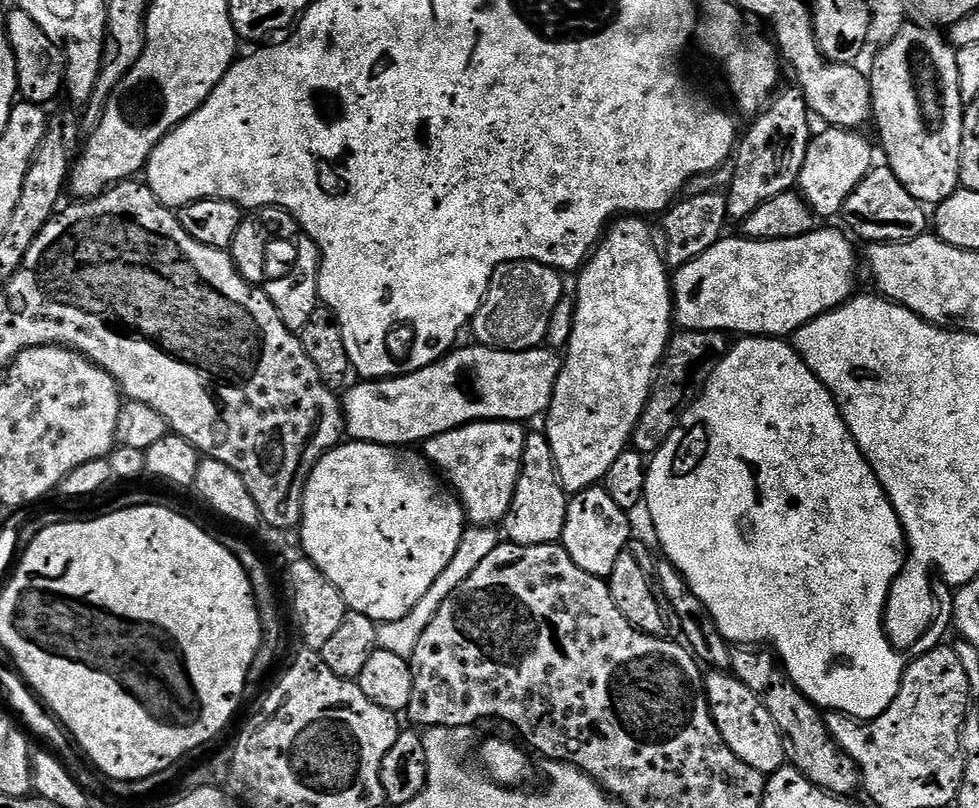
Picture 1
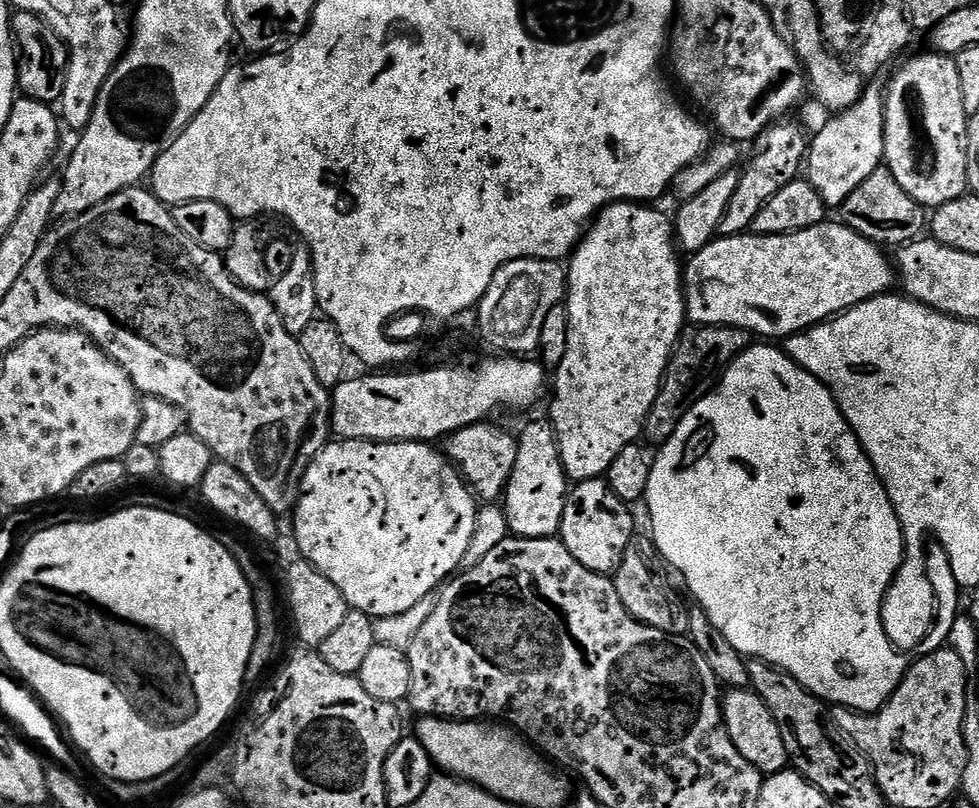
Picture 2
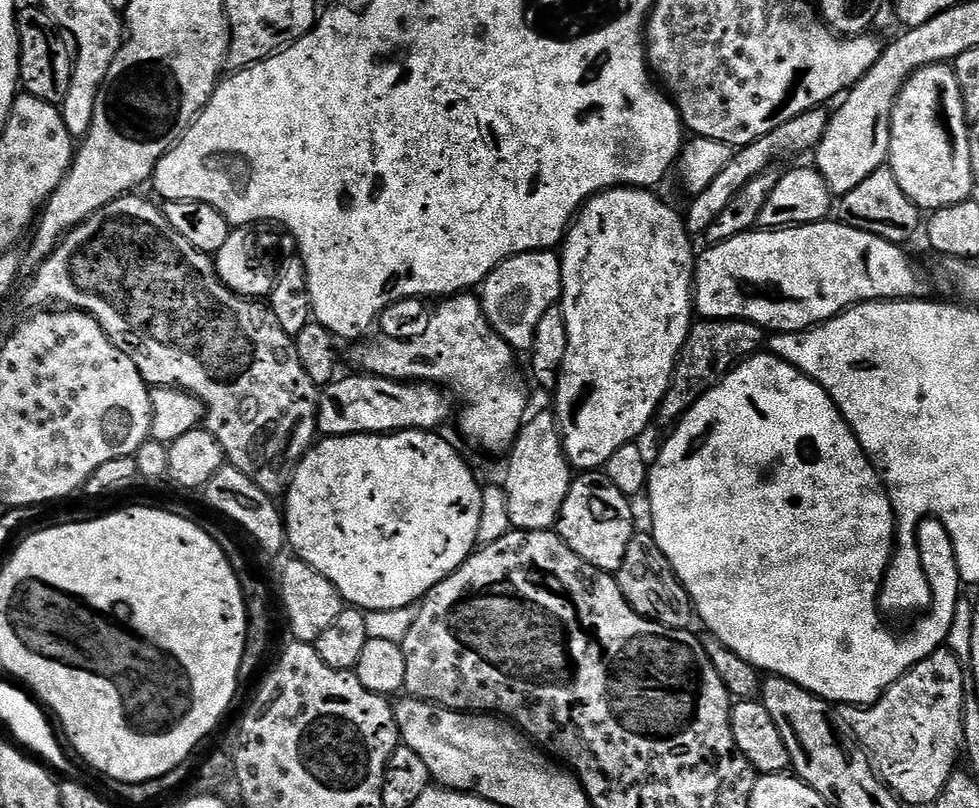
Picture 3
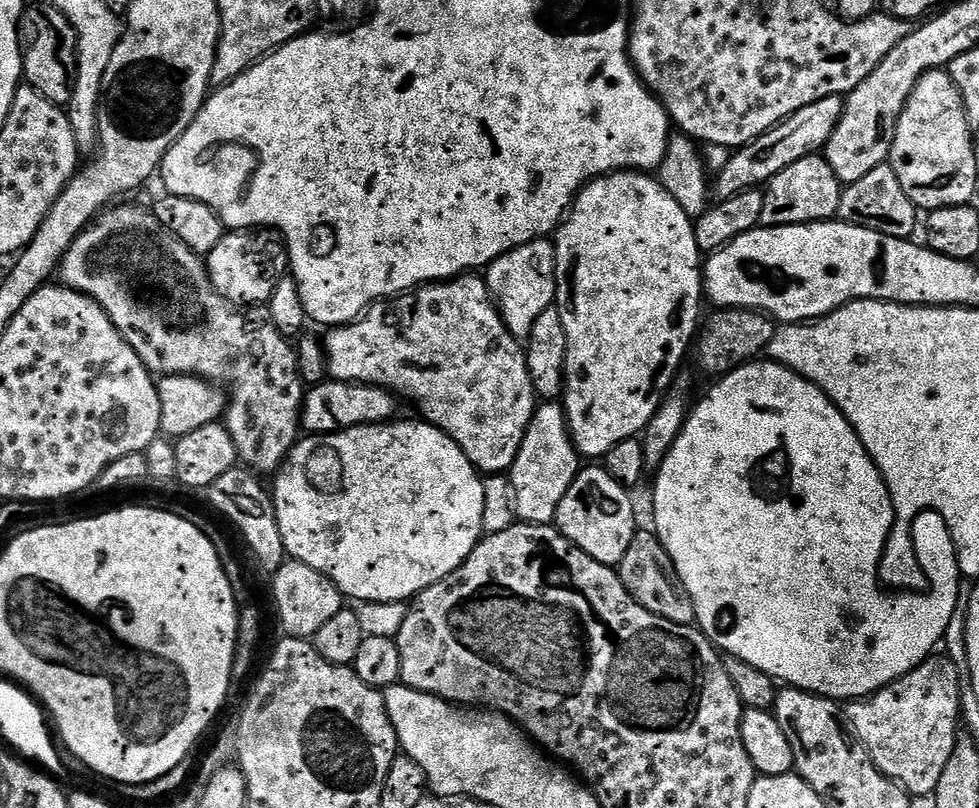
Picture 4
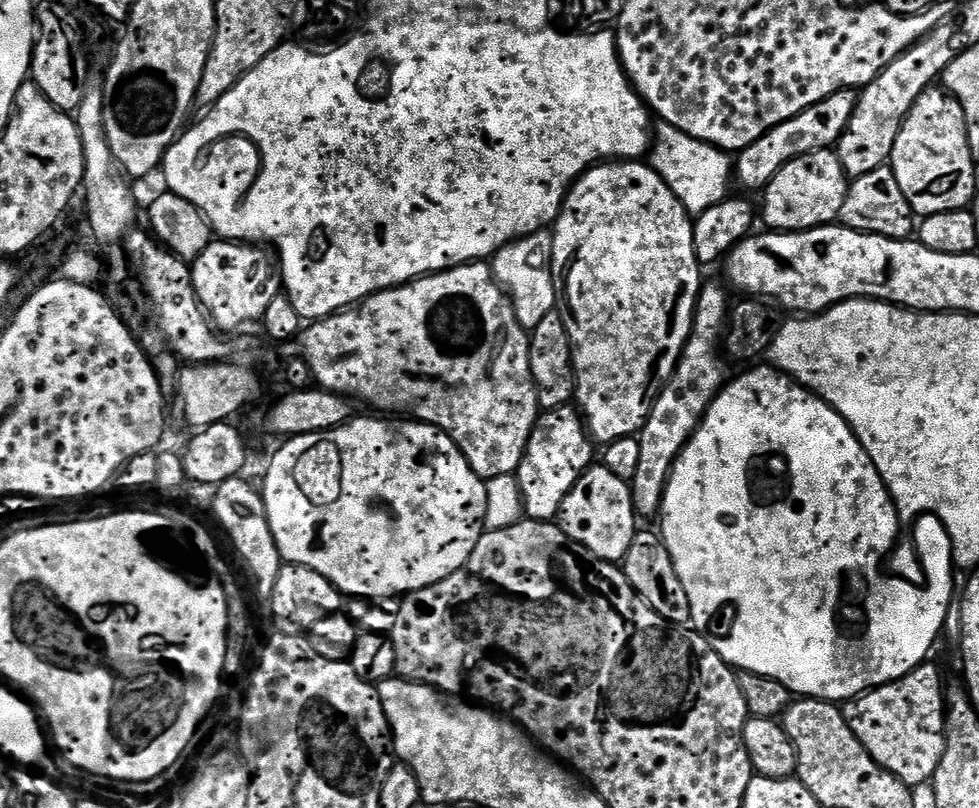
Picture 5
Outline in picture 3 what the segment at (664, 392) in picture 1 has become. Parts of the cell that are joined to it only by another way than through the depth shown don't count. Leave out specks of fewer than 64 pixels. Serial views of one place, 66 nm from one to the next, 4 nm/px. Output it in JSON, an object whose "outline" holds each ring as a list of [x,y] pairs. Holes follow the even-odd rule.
{"outline":[[[697,319],[688,332],[686,342],[676,359],[676,375],[668,393],[660,403],[659,423],[675,425],[700,400],[707,389],[713,388],[720,379],[727,376],[737,364],[743,364],[749,356],[755,356],[766,344],[766,332],[745,320]]]}

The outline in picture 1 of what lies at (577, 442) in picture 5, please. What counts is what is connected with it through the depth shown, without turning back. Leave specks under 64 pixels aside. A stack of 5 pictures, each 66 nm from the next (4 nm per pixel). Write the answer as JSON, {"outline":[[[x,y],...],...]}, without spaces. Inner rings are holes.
{"outline":[[[536,430],[536,433],[528,436],[524,447],[522,470],[518,478],[518,486],[514,490],[512,511],[502,521],[503,535],[511,543],[522,546],[557,543],[564,535],[568,501],[569,497],[556,471],[554,450],[550,450],[550,442],[543,431]]]}

